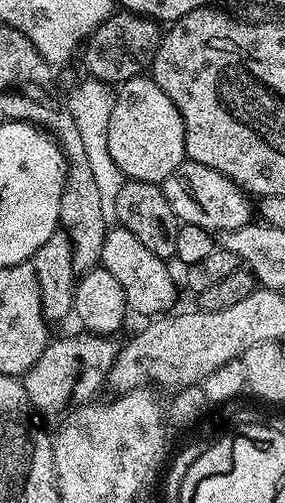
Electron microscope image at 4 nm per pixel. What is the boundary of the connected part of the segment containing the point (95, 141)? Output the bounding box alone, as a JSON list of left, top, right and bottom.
[65,77,125,225]

